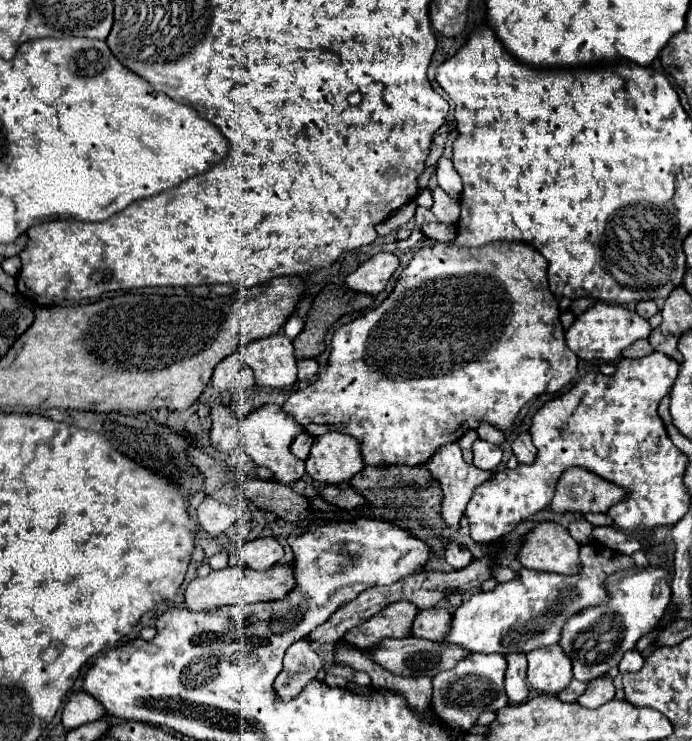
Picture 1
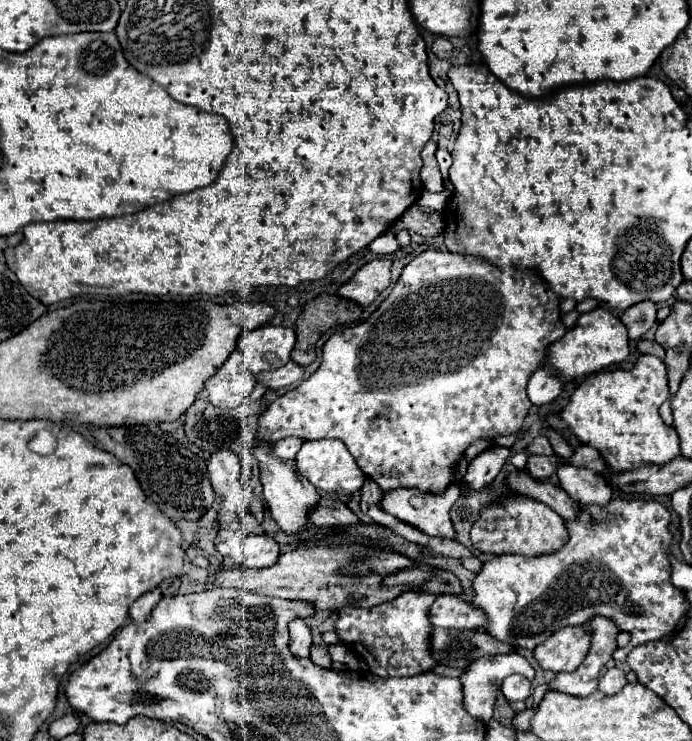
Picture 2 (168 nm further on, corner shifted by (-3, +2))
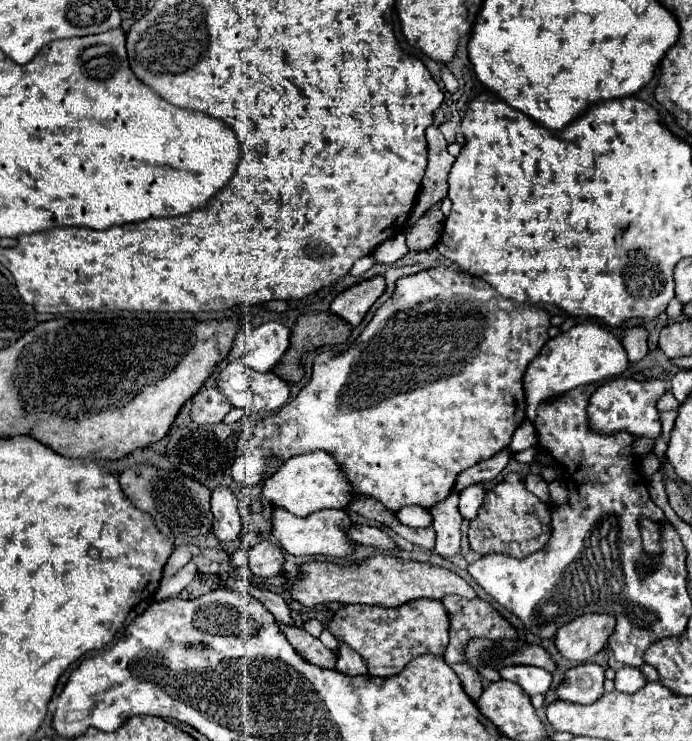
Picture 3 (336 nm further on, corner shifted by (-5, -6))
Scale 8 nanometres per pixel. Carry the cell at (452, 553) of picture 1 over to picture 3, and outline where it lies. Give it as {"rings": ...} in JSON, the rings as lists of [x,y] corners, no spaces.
{"rings":[[[405,506],[405,508],[397,510],[395,516],[401,524],[413,526],[413,528],[425,528],[425,526],[431,526],[431,522],[433,522],[429,510],[421,508],[421,506]]]}

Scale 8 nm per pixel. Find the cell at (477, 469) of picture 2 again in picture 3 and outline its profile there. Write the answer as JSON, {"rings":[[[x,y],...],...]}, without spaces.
{"rings":[[[471,484],[461,492],[459,514],[463,516],[463,520],[473,520],[477,516],[479,506],[483,504],[483,496],[485,496],[485,490],[481,488],[481,484]]]}

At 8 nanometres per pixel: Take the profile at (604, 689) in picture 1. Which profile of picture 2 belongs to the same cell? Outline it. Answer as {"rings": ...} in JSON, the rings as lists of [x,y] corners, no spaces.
{"rings":[[[611,668],[611,670],[607,670],[603,676],[599,676],[599,692],[603,692],[605,696],[613,696],[613,694],[617,694],[623,686],[625,686],[627,682],[625,682],[625,672],[621,670],[621,668]]]}

